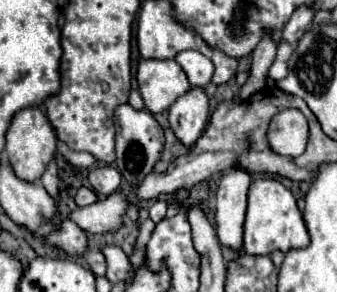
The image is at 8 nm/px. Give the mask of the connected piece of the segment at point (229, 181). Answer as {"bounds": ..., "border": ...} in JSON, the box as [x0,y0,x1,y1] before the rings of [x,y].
{"bounds":[216,167,252,251],"border":[[[232,167],[224,171],[216,189],[216,233],[224,247],[240,251],[246,215],[246,197],[252,175],[246,169]]]}

